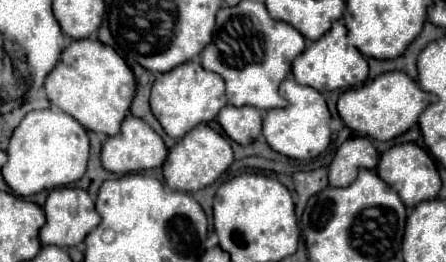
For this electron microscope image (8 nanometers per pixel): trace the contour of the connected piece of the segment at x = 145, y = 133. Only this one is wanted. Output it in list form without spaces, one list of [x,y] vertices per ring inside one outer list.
[[[133,115],[125,117],[119,135],[109,137],[101,149],[103,167],[111,173],[117,173],[117,175],[127,175],[131,171],[143,171],[143,169],[159,167],[165,161],[165,157],[167,157],[167,147],[163,143],[163,139],[143,119],[133,117]]]

